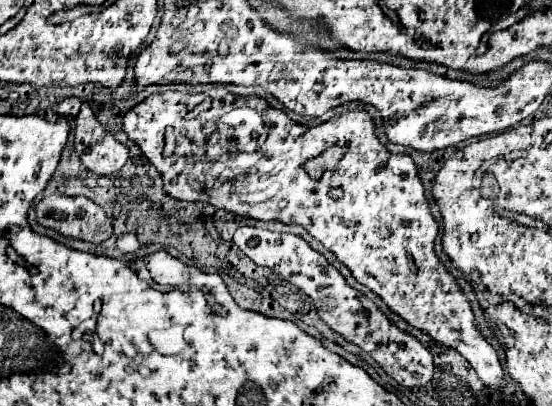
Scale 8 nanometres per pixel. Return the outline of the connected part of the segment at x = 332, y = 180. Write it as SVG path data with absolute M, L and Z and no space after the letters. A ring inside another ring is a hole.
M158 92L158 94L154 94L154 96L148 96L146 100L142 100L140 104L136 104L134 108L130 108L130 112L124 114L122 130L126 132L126 136L128 136L130 140L134 140L134 142L142 148L142 152L146 154L146 158L160 170L160 174L162 174L162 178L164 178L164 190L166 190L170 196L174 196L174 198L178 198L178 200L188 200L188 202L208 202L208 204L212 204L212 206L216 206L216 208L230 210L230 202L226 202L226 198L222 198L222 202L218 202L218 194L230 194L230 190L238 190L238 202L242 202L242 216L244 216L244 218L280 220L280 222L284 222L284 224L302 224L316 240L320 240L328 250L332 250L332 252L336 254L336 258L338 258L342 264L346 264L346 266L352 270L352 274L356 276L356 280L358 280L360 284L368 286L374 294L378 294L378 296L380 296L396 314L400 314L410 326L414 326L414 328L426 332L432 340L436 340L436 342L444 344L444 346L450 346L450 348L458 350L458 352L472 364L472 368L476 370L476 374L478 374L478 378L482 380L484 386L488 386L488 388L492 388L492 390L500 390L500 388L506 384L506 376L504 376L504 370L502 370L502 364L500 364L500 358L498 358L498 350L480 334L480 330L478 330L478 326L476 326L476 318L474 318L472 306L470 306L466 294L462 292L458 280L444 268L444 264L442 264L442 262L438 260L438 256L434 254L434 240L436 240L436 236L438 236L438 222L434 220L434 216L432 216L432 212L430 212L430 202L428 202L426 192L424 192L424 188L422 188L422 180L420 180L420 176L418 176L418 170L416 170L416 164L414 164L412 156L410 156L410 154L392 154L392 152L388 152L388 148L382 146L382 142L380 142L380 138L378 138L378 134L376 134L376 128L374 128L374 120L370 118L370 114L368 114L366 110L356 108L356 110L352 110L352 112L342 112L342 114L334 116L332 120L324 122L320 128L308 128L308 130L306 130L304 124L292 122L292 120L286 116L286 112L282 112L282 110L278 110L278 108L270 108L268 102L266 102L264 98L258 98L258 96L246 96L246 98L242 98L242 96L234 96L234 94L226 92L226 98L212 98L210 94ZM244 106L256 110L256 112L260 114L262 124L260 124L260 126L256 124L254 128L252 128L252 126L250 126L250 128L242 128L242 124L240 124L240 134L232 132L232 134L222 134L222 136L220 136L220 132L218 132L218 136L216 136L216 122L218 122L224 114L228 114L230 110L234 110L234 108L244 108ZM168 140L174 140L174 148L172 148L170 154L166 152ZM338 140L348 142L350 148L348 148L348 152L344 154L344 158L340 160L340 164L336 166L336 170L332 170L332 172L326 170L326 178L312 178L312 176L304 170L304 162L310 160L310 158L314 158L314 156L318 156L318 154L320 154L322 150L326 150L328 146L338 144ZM330 188L342 188L342 196L330 196Z

